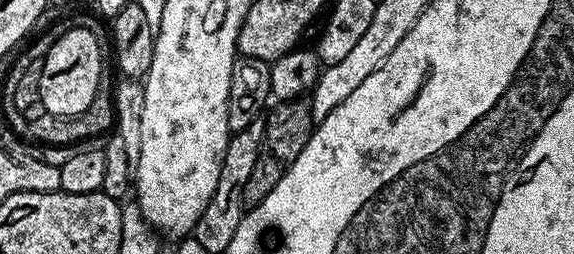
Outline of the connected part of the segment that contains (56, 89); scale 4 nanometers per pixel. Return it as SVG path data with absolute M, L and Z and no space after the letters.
M69 30L53 42L53 47L46 52L39 66L39 88L41 89L40 105L45 105L44 113L64 120L77 114L84 114L90 109L93 97L97 94L97 85L101 82L101 46L89 30Z

